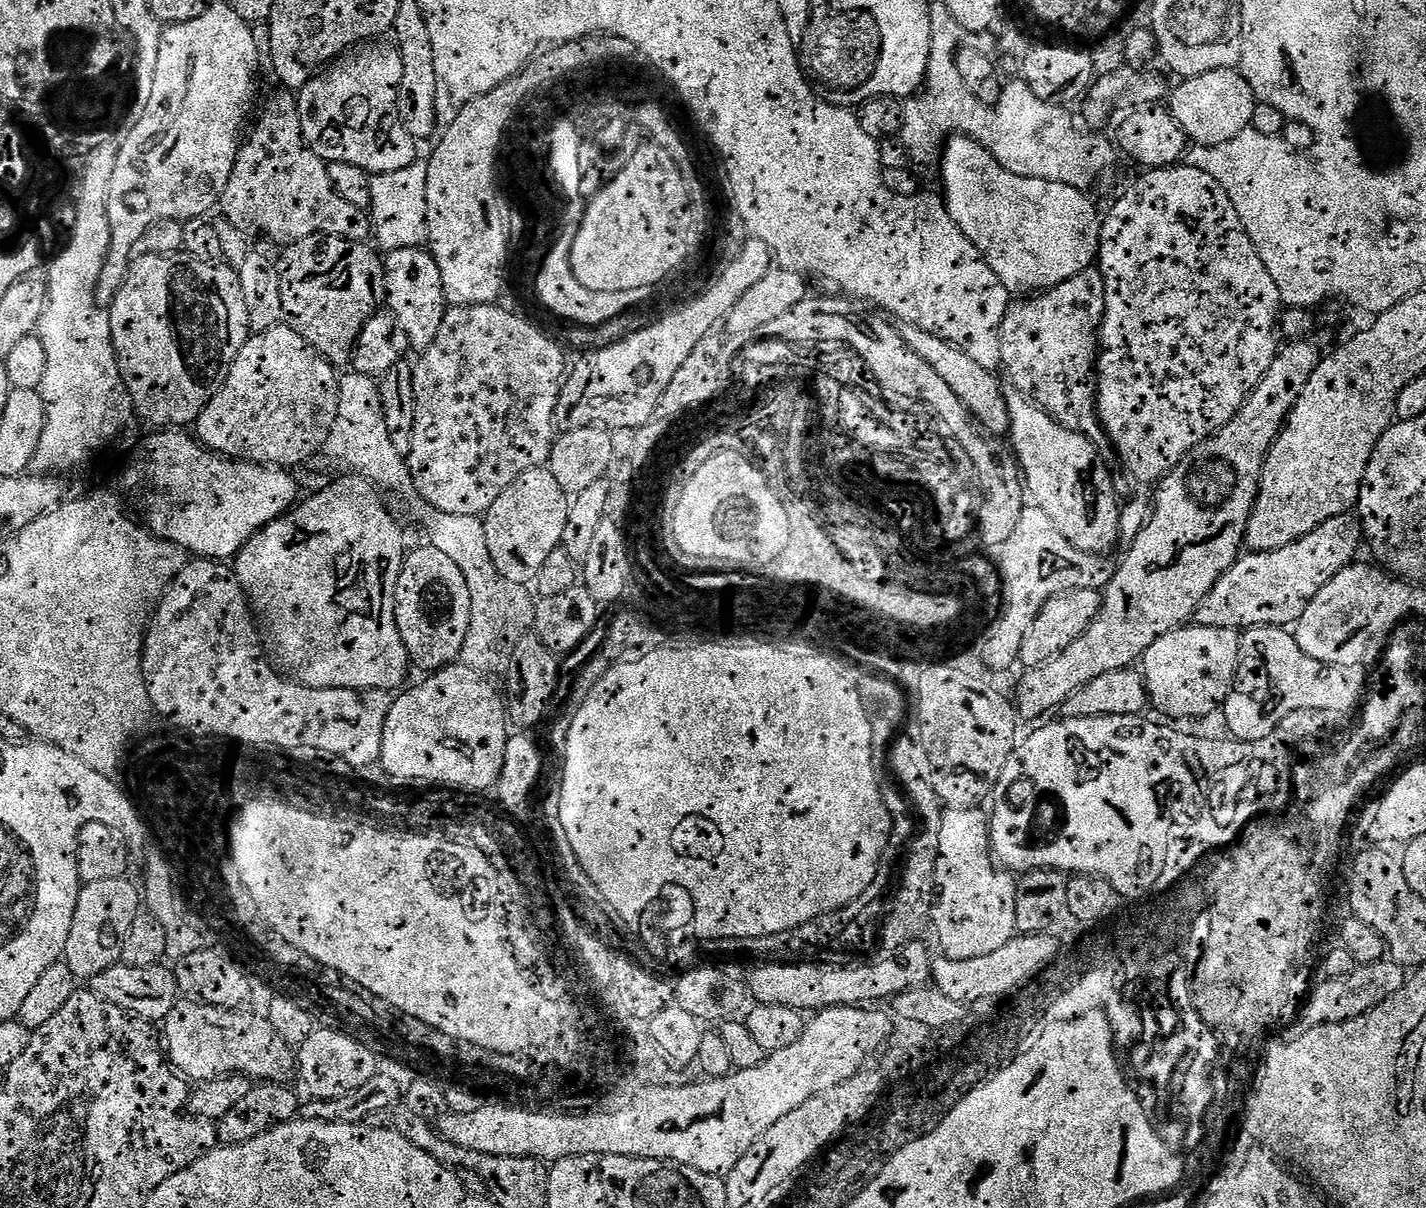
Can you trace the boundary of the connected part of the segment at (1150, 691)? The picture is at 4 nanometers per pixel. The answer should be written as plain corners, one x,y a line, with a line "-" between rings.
1181,626
1174,629
1173,632
1167,632
1164,636
1159,636
1155,642
1147,650
1142,657
1142,675
1143,685
1147,689
1147,699
1150,701
1151,707
1156,707
1164,716
1173,716
1176,720
1184,720
1187,716
1191,718
1202,718
1206,714
1217,711
1228,698
1228,693
1232,691
1232,680
1238,675
1238,669
1241,667
1240,658
1240,638
1241,633
1235,628
1201,628
1199,626

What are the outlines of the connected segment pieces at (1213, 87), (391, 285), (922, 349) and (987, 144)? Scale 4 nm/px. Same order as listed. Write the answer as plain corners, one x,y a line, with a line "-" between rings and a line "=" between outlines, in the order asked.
1223,68
1201,76
1187,77
1170,92
1170,111
1193,145
1216,148
1242,134
1252,123
1254,106
1258,103
1246,78
1238,70
=
407,248
387,253
382,260
384,266
384,286
382,296
388,299
387,311
394,314
398,326
408,339
409,349
413,353
425,352
438,338
438,329
442,326
442,318
449,307
442,286
442,270
438,270
438,262
431,251
424,248
=
901,320
898,331
902,342
906,342
906,346
910,346
910,350
914,350
914,354
918,354
918,358
922,358
926,366
931,366
938,374
938,378
946,381
946,386
954,390
962,406
966,406
966,410
970,410
970,414
974,414
974,418
978,418
978,422
982,422
986,430
990,430
998,437
1003,437
1009,431
1010,402
1004,397
1004,392
996,381
998,378
996,372
986,370
986,366
978,366
978,362
974,362
974,358
970,358
966,350
954,346
948,340
938,338
938,334
930,334
930,330
922,330
922,326
914,326
910,322
=
948,58
948,68
945,68
945,62
943,62
940,68
936,68
936,72
928,72
926,84
927,87
923,90
903,101
904,117
899,135
904,139
904,145
908,151
908,163
917,173
935,173
939,169
948,137
957,134
968,136
986,150
990,150
990,154
994,154
994,158
998,158
998,162
1006,170
1010,170
1010,174
1018,174
1022,178
1042,178
1050,182
1062,182
1066,186
1074,186
1081,190
1088,190
1088,187
1107,168
1112,168
1116,164
1118,152
1109,137
1108,141
1106,137
1100,136
1104,134
1096,130
1079,132
1075,122
1072,121
1071,114
1064,109
1067,107
1057,106
1051,100
1038,98
1038,94
1032,92
1032,87
1023,78
1016,78
1009,84
1005,83
993,105
984,104
975,93
961,86
962,79
952,58

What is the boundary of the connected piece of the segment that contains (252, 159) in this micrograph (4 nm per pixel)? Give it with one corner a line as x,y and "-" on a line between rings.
280,90
265,106
256,129
251,132
252,129
240,145
240,153
236,155
234,168
218,201
219,211
224,211
221,212
223,219
230,221
245,234
251,234
252,231
265,232
274,243
280,244
279,246
287,246
302,238
319,235
337,236
363,244
373,235
371,215
365,209
350,206
350,202
338,198
330,182
328,164
305,144
295,95

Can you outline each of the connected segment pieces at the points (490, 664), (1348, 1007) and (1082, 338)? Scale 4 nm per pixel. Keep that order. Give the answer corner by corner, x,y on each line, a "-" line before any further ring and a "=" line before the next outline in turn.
353,370
339,377
338,411
334,424
312,464
322,470
336,468
342,471
339,473
367,479
379,489
402,498
408,507
409,518
428,535
427,543
442,550
462,570
470,588
472,617
458,662
483,676
503,675
515,642
533,631
536,608
528,608
528,600
533,593
525,585
510,582
498,574
490,558
490,546
486,546
486,530
481,517
446,514
430,506
418,494
407,459
398,454
390,439
379,383
369,373
=
1383,958
1370,964
1359,965
1347,976
1326,978
1317,987
1313,987
1310,997
1303,1003
1297,1015
1305,1031
1317,1028
1322,1024
1340,1024
1342,1021
1353,1020
1372,1011
1377,1005
1383,1004
1394,994
1401,991
1408,981
1404,966
1392,958
=
1093,266
1082,270
1082,274
1074,278
1063,280
1058,286
1009,303
1008,313
1000,324
1000,363
1003,371
1008,371
1009,382
1062,426
1089,438
1099,437
1102,432
1100,418
1096,414
1094,369
1103,317
1104,279
1099,267

